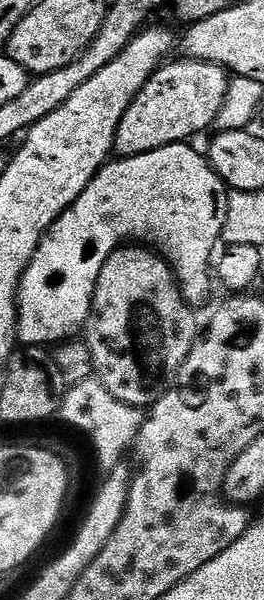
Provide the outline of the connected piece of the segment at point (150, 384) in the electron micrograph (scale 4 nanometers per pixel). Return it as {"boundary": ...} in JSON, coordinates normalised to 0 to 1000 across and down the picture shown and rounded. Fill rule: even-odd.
{"boundary":[[[458,412],[417,425],[417,432],[402,432],[402,438],[386,445],[386,452],[371,458],[371,472],[356,485],[356,498],[348,500],[348,523],[333,527],[326,543],[326,567],[341,578],[341,592],[348,593],[348,613],[364,633],[402,645],[402,652],[417,652],[417,658],[432,658],[432,665],[447,665],[481,675],[523,675],[534,678],[572,678],[591,673],[598,665],[614,665],[614,658],[629,658],[636,650],[667,640],[667,628],[682,622],[689,605],[705,605],[705,598],[720,592],[720,585],[739,578],[750,567],[750,548],[742,555],[742,528],[746,517],[723,515],[682,483],[682,475],[667,468],[667,458],[652,447],[636,443],[636,437],[606,427],[602,422],[561,412]]]}

